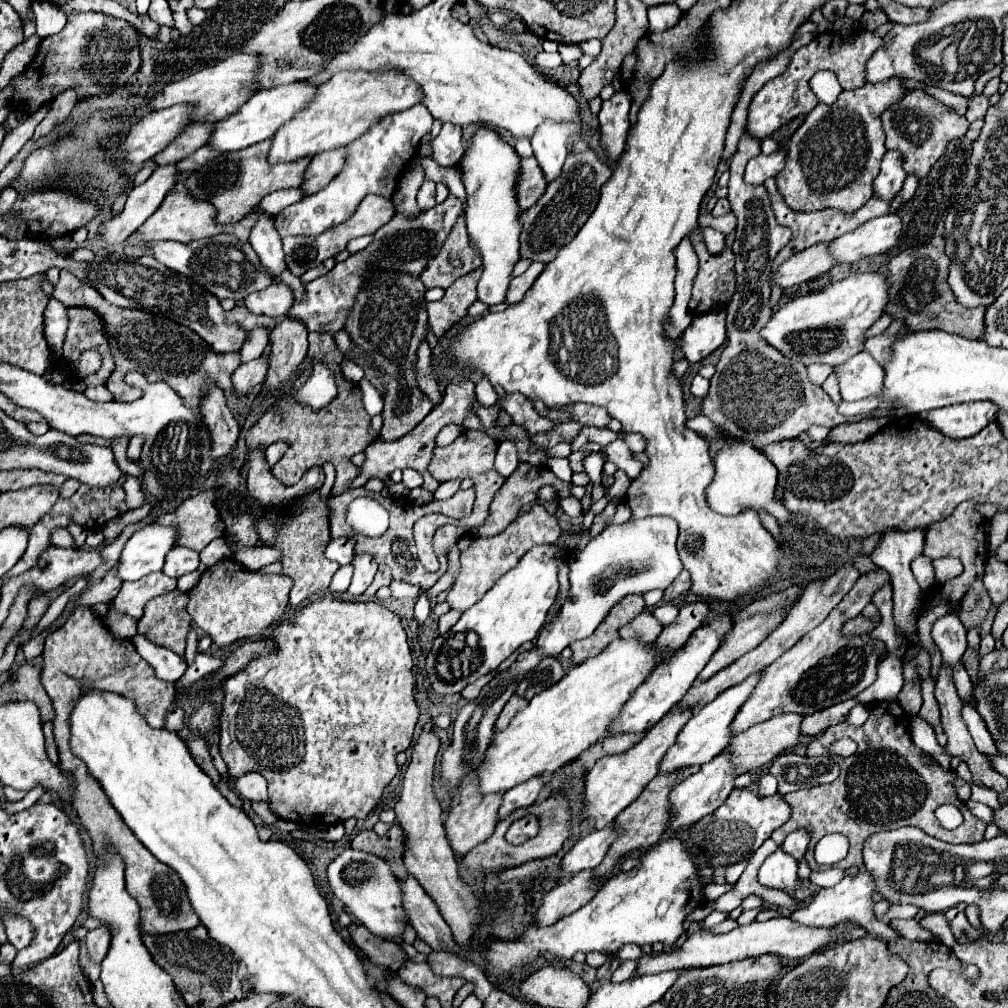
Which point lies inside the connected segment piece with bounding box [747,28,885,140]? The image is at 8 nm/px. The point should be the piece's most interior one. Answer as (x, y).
(781, 99)

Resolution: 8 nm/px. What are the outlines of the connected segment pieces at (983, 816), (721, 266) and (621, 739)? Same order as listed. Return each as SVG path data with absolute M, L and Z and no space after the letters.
M971 799L966 802L966 805L974 816L986 822L987 824L992 823L993 810L987 805L973 801Z
M735 231L727 236L727 248L717 255L707 252L699 232L691 232L689 238L693 240L699 256L699 272L689 302L689 312L697 316L713 308L721 308L731 300L736 286L735 256L732 252Z
M623 732L623 734L607 736L607 738L603 740L603 754L619 754L621 750L631 748L637 740L641 740L641 734L629 734L629 732Z

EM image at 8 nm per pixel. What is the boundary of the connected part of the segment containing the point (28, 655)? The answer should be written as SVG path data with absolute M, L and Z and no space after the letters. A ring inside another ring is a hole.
M43 630L39 636L31 638L31 640L23 646L23 654L25 654L25 660L27 660L27 662L35 662L35 658L41 656L41 652L43 652L43 640L45 640L45 630Z

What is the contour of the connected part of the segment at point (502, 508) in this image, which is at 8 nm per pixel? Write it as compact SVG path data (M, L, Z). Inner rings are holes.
M521 462L519 468L513 472L513 476L507 478L507 484L503 484L501 490L497 492L497 496L495 496L495 500L493 500L493 504L491 504L490 514L481 528L475 530L475 536L494 536L501 533L503 528L505 528L511 520L515 520L515 516L517 516L517 512L519 512L521 506L531 504L531 502L537 500L537 492L539 492L539 488L545 486L545 484L557 488L557 492L559 492L561 496L571 496L571 486L573 486L571 482L563 482L563 480L559 480L559 478L557 478L547 466L539 466L539 468L535 468L533 464Z

